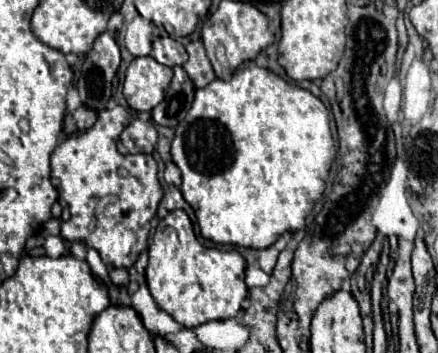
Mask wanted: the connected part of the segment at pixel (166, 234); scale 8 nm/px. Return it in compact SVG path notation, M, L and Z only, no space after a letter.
M178 209L170 211L158 223L156 233L152 237L152 243L154 245L150 247L150 259L148 259L148 267L146 267L146 283L148 283L148 289L154 297L154 301L158 303L158 307L162 311L166 311L168 315L172 315L174 321L178 321L182 327L192 329L192 327L198 327L198 325L208 323L208 321L232 319L240 313L242 301L248 293L248 287L244 283L246 261L238 251L206 248L198 243L190 217Z

